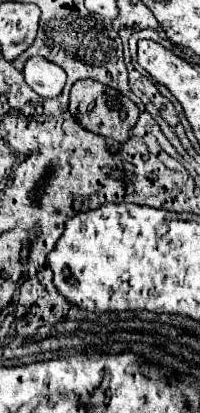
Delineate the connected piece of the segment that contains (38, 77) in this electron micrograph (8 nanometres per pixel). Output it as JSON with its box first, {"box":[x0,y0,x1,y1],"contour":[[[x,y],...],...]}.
{"box":[23,57,65,99],"contour":[[[29,57],[23,69],[23,77],[37,95],[49,99],[59,97],[65,85],[65,71],[41,57]]]}

